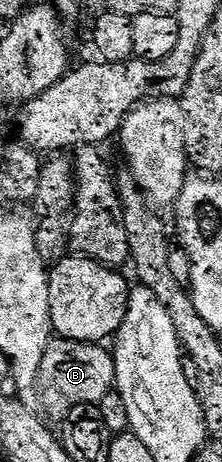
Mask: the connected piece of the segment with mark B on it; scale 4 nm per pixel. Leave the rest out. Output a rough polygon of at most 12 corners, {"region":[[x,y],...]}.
{"region":[[53,340],[40,405],[57,423],[101,404],[116,359],[100,343]]}

